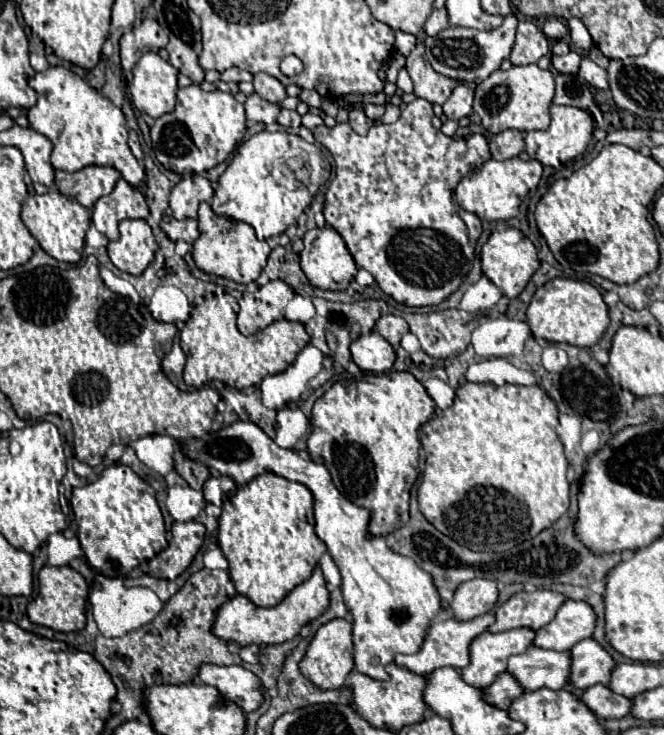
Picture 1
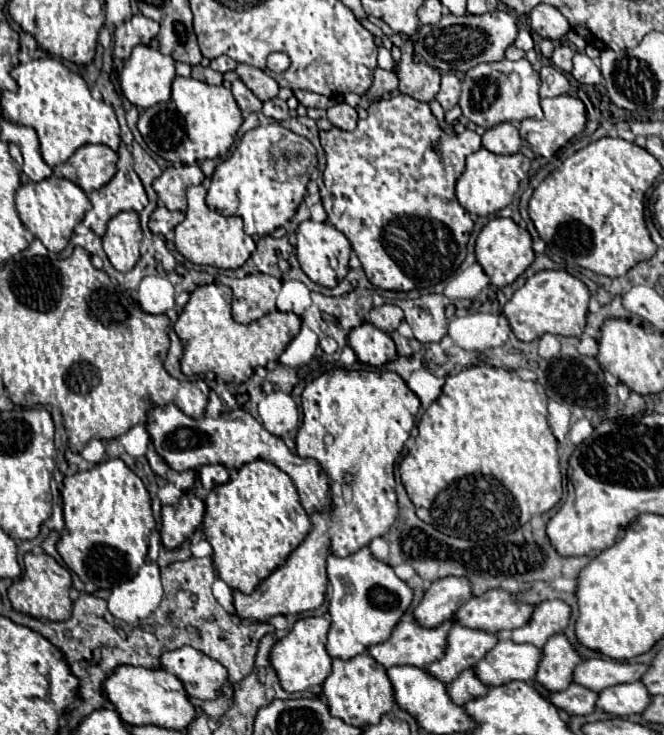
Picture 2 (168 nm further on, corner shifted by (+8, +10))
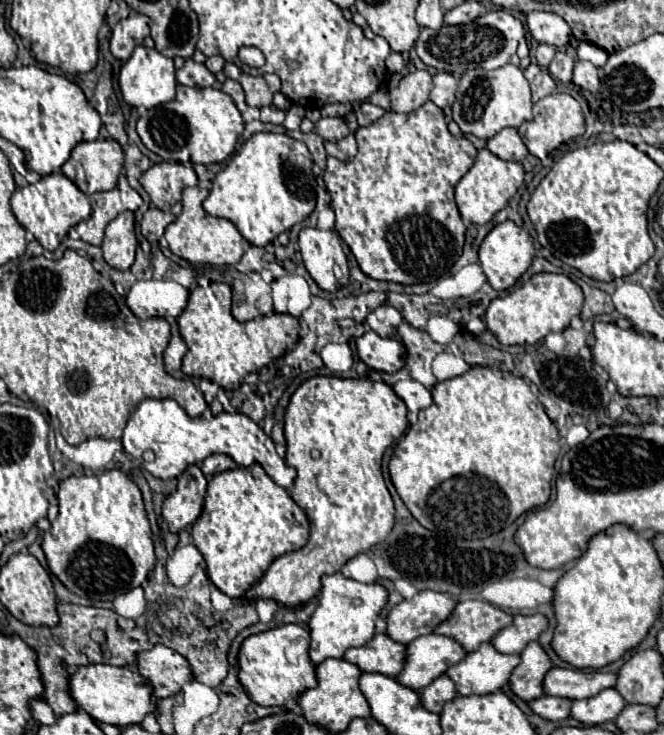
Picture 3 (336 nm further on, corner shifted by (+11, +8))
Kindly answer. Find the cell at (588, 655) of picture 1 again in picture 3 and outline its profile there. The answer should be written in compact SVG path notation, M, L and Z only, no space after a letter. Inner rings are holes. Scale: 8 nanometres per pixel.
M528 642L520 652L520 664L510 674L510 690L522 700L534 700L542 696L542 680L552 668L550 658L538 642Z

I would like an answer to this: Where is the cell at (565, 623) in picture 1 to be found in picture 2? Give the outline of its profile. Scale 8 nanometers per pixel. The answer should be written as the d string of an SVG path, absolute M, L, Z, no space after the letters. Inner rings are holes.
M545 600L535 608L531 620L525 626L513 630L511 640L519 644L527 642L543 648L553 634L563 632L569 626L569 620L571 620L571 606L567 602Z

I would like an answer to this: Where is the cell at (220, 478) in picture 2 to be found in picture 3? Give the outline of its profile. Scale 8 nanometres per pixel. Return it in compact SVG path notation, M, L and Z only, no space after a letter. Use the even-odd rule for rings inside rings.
M212 454L212 456L208 456L208 458L200 464L200 468L202 468L202 472L210 478L210 476L214 476L214 474L218 474L218 472L224 472L224 470L230 470L230 468L238 468L238 464L236 464L232 458L224 456L224 454Z

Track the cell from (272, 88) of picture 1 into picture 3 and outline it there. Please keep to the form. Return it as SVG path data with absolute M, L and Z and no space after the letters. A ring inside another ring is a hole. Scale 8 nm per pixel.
M232 62L224 64L224 74L226 74L228 78L238 80L238 82L242 84L242 88L244 88L244 92L246 92L246 102L248 102L248 106L262 108L272 104L272 92L270 92L270 88L268 88L268 84L264 82L262 76L244 74L244 72L238 70L238 66L232 64Z

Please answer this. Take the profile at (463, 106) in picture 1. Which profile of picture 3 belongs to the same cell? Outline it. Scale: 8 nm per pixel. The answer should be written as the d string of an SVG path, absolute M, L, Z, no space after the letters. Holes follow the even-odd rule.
M438 72L434 76L434 88L430 92L430 100L438 106L438 108L446 108L454 104L454 94L456 94L456 78L448 72Z

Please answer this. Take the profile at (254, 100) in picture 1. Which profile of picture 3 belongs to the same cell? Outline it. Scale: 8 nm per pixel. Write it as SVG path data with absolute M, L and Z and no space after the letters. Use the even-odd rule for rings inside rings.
M228 78L228 80L222 84L222 92L226 92L228 96L232 96L232 100L236 102L236 106L238 106L240 112L244 112L244 110L248 108L248 104L246 104L246 100L244 100L244 90L242 90L242 86L240 86L238 80Z

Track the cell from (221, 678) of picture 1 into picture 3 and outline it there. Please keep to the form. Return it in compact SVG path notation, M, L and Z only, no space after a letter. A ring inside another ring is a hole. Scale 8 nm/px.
M162 644L136 654L136 672L150 682L154 698L174 696L186 682L192 682L188 660Z

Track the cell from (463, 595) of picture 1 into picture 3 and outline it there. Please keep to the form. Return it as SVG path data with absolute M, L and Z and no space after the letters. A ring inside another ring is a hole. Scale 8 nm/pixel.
M424 590L414 598L396 604L386 618L386 636L400 644L408 644L418 636L434 632L450 614L456 602L442 592Z

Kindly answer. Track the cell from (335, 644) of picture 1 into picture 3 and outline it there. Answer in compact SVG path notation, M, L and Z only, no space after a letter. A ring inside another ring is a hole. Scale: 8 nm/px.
M284 624L260 634L252 634L240 644L238 680L254 704L282 706L282 702L288 696L298 696L304 690L316 686L316 672L314 672L314 664L308 660L308 650L302 650L296 664L290 664L286 658L286 648L296 640L308 642L308 628L300 624Z

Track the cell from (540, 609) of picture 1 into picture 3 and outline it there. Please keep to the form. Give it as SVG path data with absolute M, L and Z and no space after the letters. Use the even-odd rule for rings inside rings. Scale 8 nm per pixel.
M466 600L456 604L454 612L436 626L436 634L456 640L464 652L474 652L482 642L488 642L504 624L512 622L512 614L482 602Z

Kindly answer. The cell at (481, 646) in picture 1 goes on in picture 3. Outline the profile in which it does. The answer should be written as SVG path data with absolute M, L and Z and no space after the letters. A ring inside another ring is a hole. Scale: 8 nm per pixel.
M420 636L412 640L412 644L408 644L404 668L396 676L396 682L412 690L424 688L436 676L444 674L444 668L458 664L464 656L466 652L460 648L460 644L448 636Z

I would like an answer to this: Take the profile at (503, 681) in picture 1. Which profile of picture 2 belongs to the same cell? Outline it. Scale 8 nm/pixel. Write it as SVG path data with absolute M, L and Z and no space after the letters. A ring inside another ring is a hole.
M467 668L459 674L457 680L447 684L447 692L451 694L451 698L455 698L455 704L463 706L475 698L481 698L483 694L487 694L489 686L483 684L473 668Z

